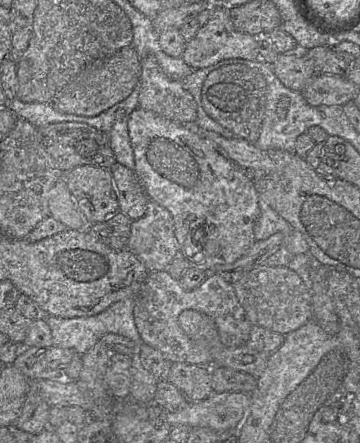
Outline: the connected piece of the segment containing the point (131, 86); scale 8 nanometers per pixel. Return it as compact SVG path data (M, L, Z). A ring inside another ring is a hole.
M133 46L88 65L51 103L61 113L94 117L128 98L139 84L142 59Z

